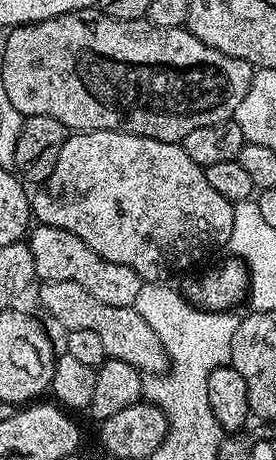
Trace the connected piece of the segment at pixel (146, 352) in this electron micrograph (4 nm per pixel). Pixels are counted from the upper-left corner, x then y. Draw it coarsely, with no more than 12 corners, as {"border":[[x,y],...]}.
{"border":[[46,281],[41,307],[61,330],[102,335],[109,358],[167,374],[162,339],[136,308],[79,283]]}

